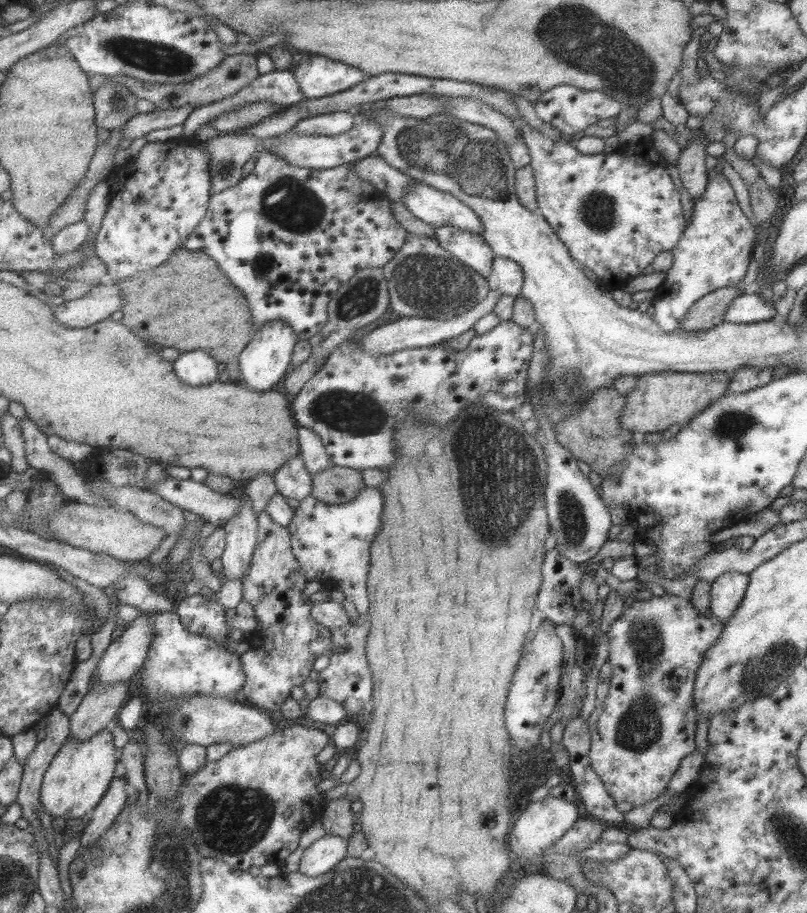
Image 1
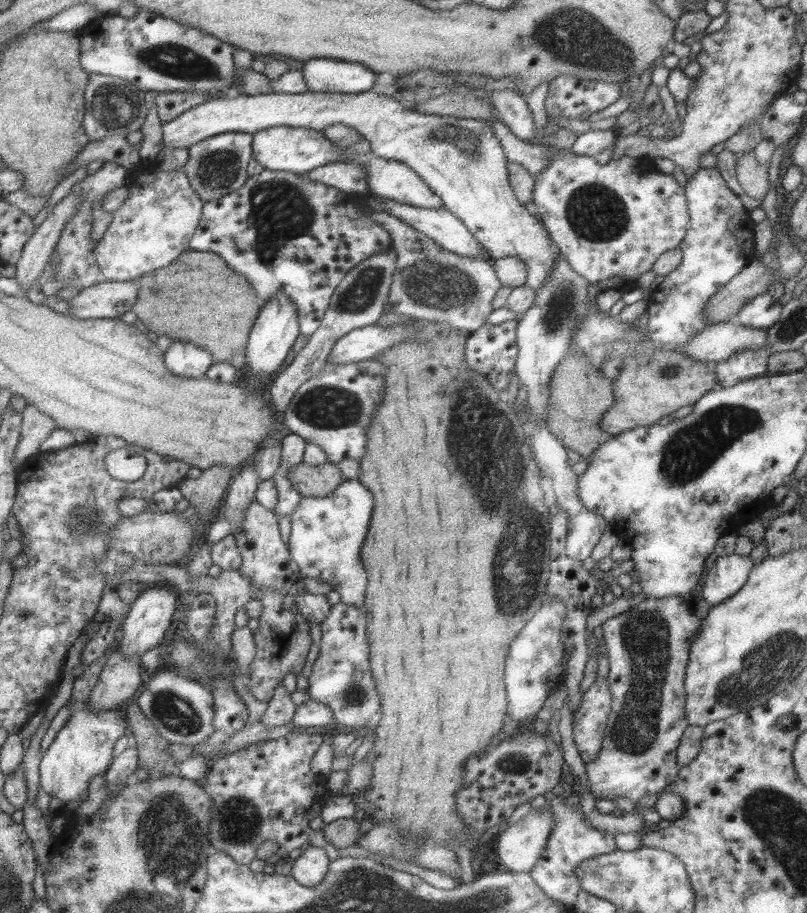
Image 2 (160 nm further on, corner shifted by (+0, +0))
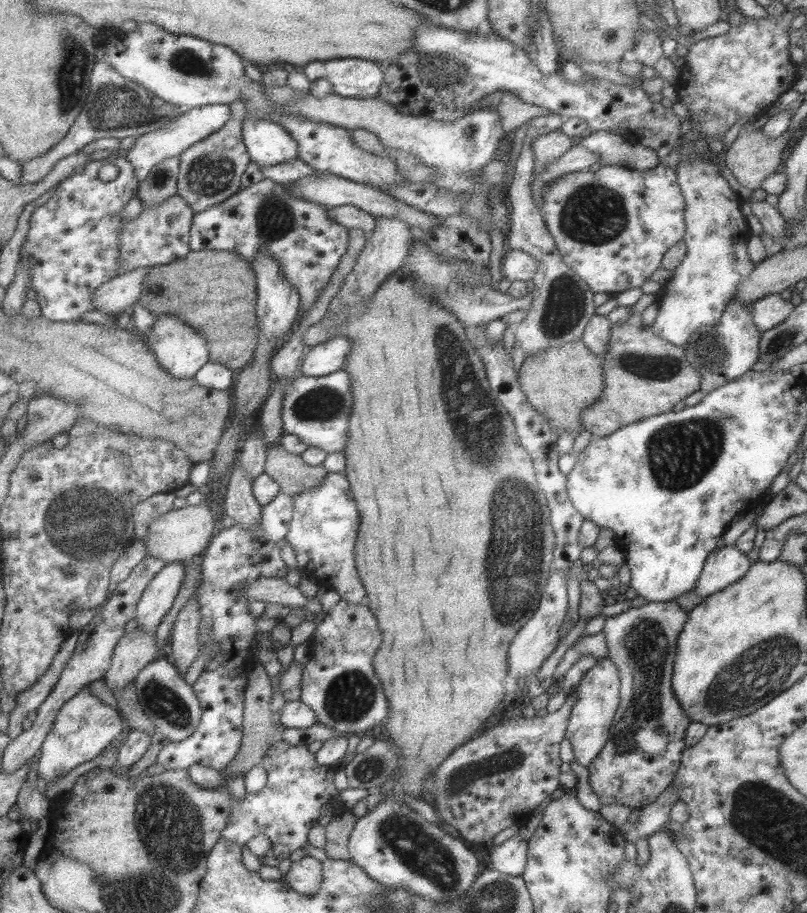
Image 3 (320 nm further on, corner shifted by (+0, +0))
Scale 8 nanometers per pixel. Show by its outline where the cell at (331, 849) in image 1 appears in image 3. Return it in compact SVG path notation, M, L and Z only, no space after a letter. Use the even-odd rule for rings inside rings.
M303 856L291 863L289 872L282 876L289 888L300 896L307 896L318 891L323 880L322 863L315 858Z

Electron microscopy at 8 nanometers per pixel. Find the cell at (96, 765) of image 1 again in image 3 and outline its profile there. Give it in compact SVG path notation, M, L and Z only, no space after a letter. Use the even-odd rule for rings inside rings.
M87 686L79 689L60 706L53 718L52 725L38 750L37 775L39 774L46 784L55 780L70 768L97 757L100 750L105 749L124 728L125 720L121 718L117 709L101 703Z

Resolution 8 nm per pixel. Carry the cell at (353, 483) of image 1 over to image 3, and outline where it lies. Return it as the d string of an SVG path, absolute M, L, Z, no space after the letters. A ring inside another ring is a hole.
M279 443L266 450L263 473L270 476L279 485L280 492L289 497L316 487L329 474L322 465L305 464L299 455L287 452Z

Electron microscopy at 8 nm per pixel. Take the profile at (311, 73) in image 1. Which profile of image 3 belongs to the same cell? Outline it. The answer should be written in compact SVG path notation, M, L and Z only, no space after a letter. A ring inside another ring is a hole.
M365 59L317 60L303 67L310 81L327 79L333 93L359 100L378 96L384 77L384 65Z

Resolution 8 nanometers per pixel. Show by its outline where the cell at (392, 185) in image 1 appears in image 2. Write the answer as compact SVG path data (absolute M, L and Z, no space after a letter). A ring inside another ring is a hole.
M331 163L308 170L303 174L309 180L315 180L347 193L360 197L367 195L368 186L364 177L364 168L357 163Z

